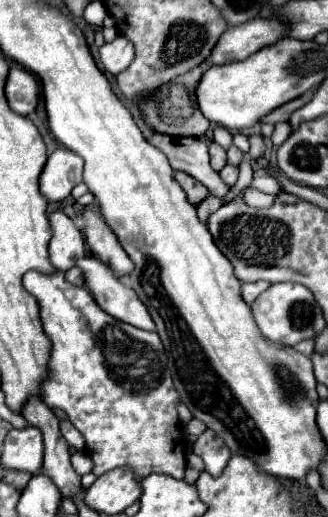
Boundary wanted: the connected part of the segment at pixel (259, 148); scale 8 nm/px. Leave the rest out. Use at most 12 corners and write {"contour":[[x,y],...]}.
{"contour":[[250,135],[250,151],[252,159],[262,157],[264,139],[260,135]]}

